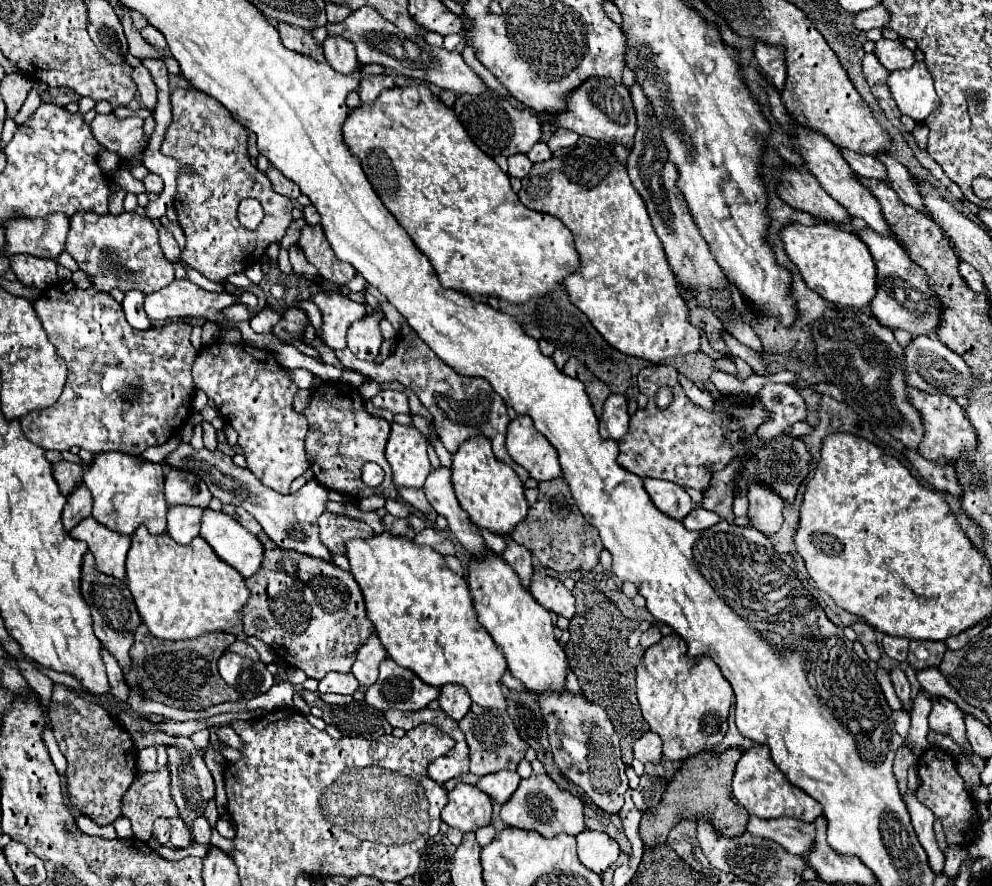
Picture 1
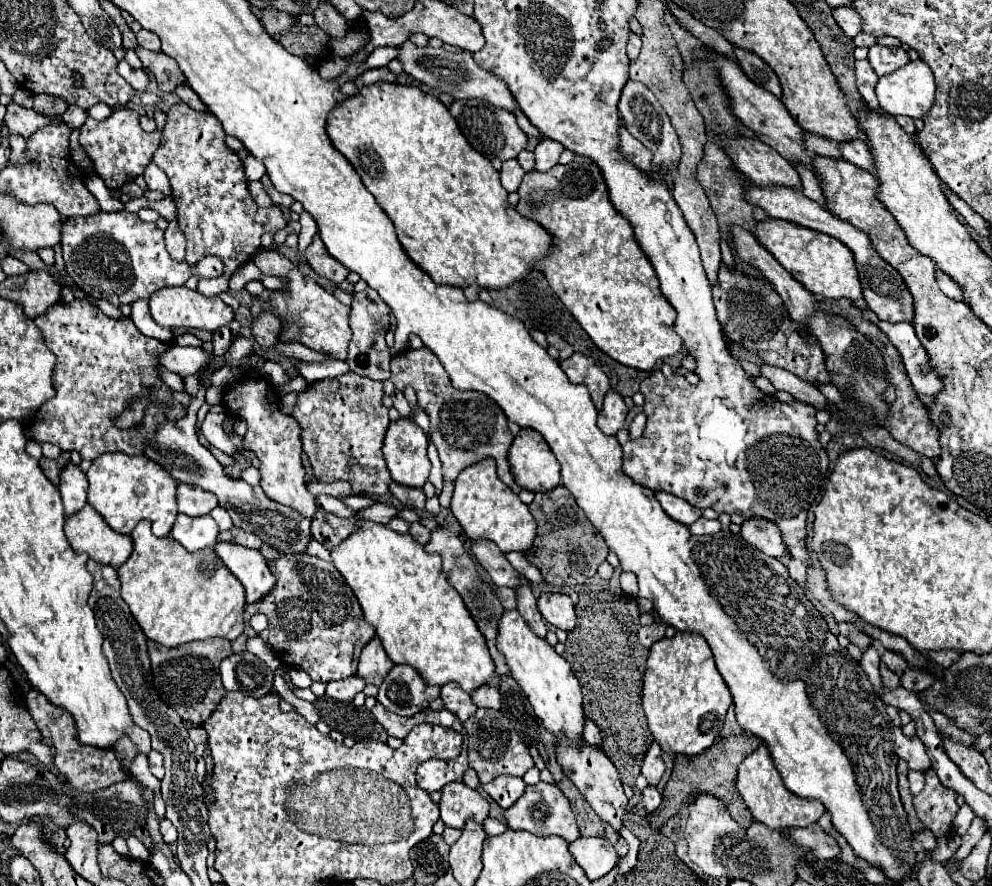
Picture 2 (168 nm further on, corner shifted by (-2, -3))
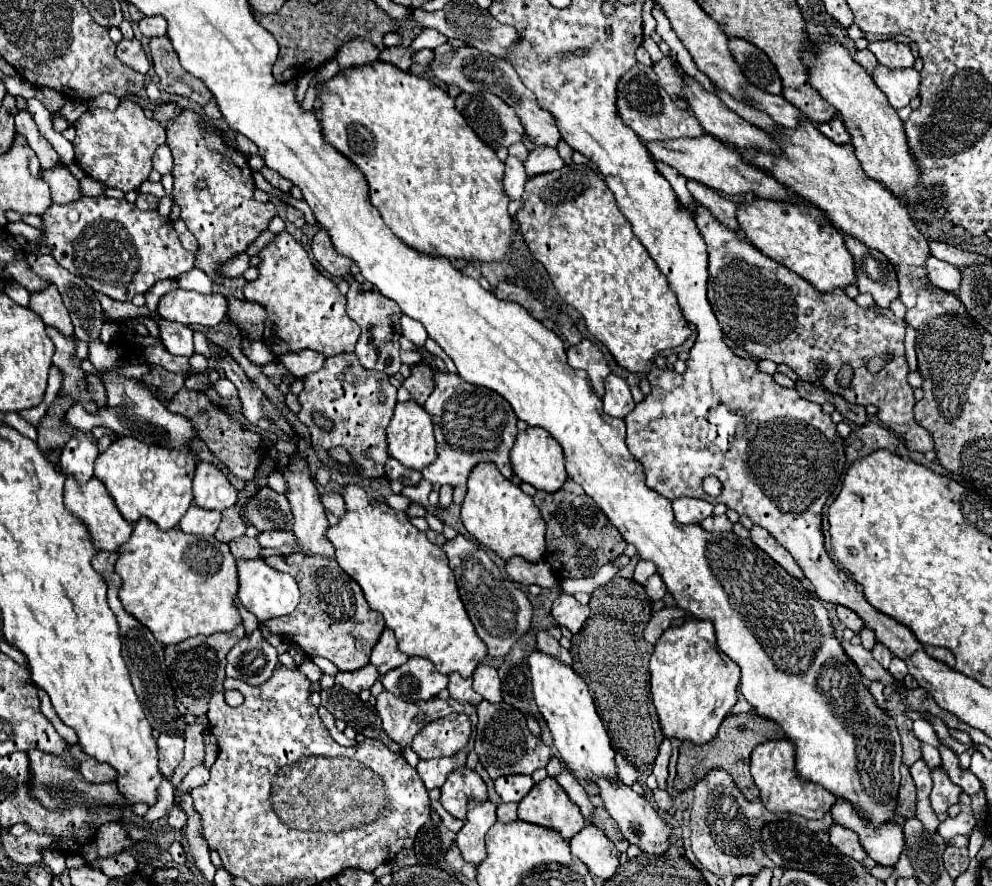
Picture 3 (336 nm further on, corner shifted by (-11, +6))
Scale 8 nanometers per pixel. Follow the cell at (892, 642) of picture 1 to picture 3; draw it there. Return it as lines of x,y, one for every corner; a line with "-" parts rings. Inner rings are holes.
893,657
889,671
891,671
891,675
895,675
895,679
903,681
903,677
907,675
907,665
905,665
905,661
903,661
903,659
899,659
899,657

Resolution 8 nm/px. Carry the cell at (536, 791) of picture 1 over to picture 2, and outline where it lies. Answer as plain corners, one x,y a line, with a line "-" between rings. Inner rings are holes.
540,782
536,786
528,786
524,796
516,804
512,804
504,812
504,816
506,816
506,822
512,830
526,830
526,832
538,834
538,836
556,834
556,836
562,836
566,842
574,842
580,836
574,812
570,808
570,802
556,784

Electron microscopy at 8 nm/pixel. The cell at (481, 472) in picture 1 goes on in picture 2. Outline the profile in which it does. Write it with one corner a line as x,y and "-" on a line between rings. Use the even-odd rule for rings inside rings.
492,458
468,466
458,474
450,510
470,540
492,540
504,554
512,550
526,552
536,536
534,516
530,514
528,506
496,476
496,462

